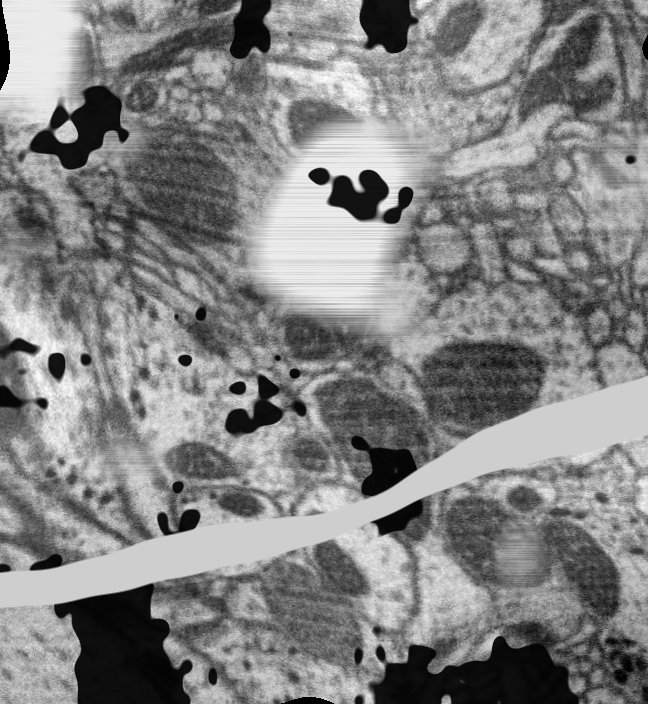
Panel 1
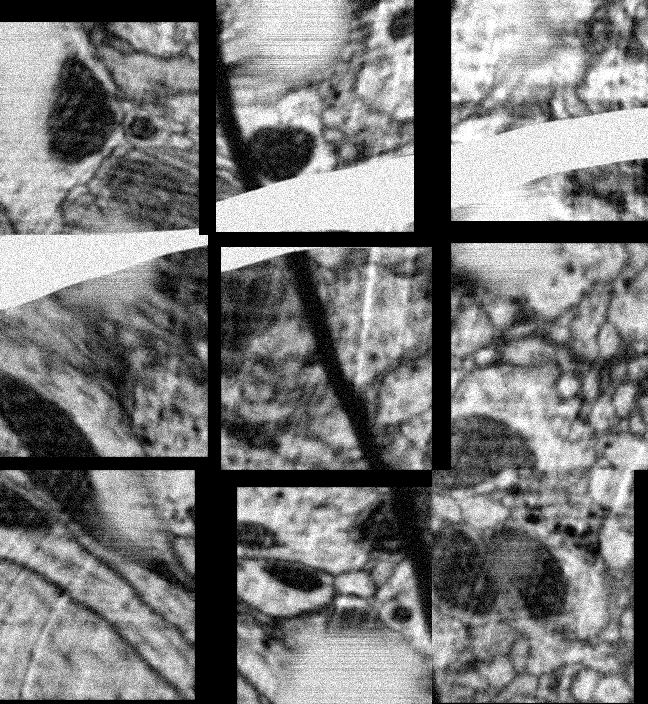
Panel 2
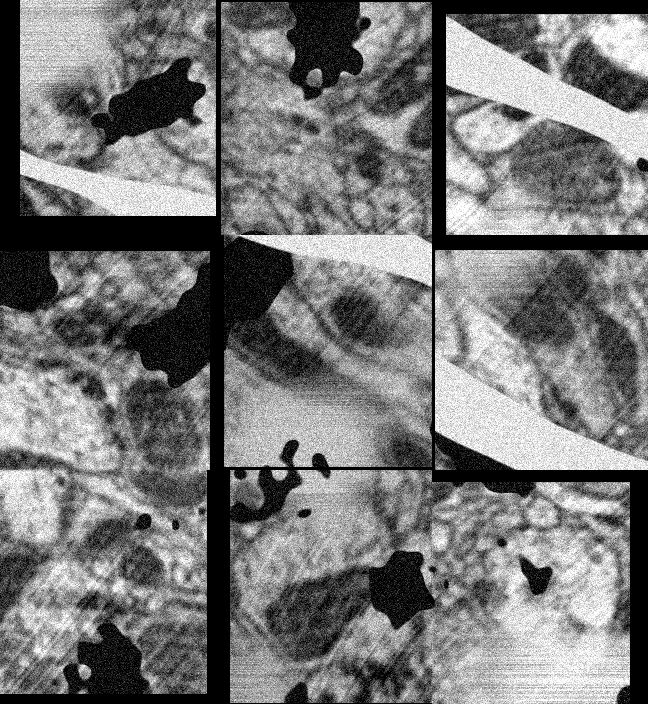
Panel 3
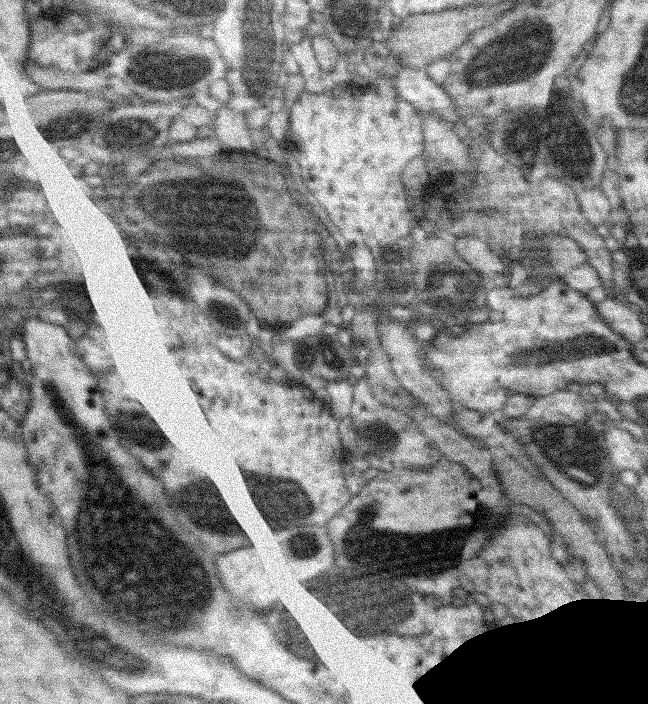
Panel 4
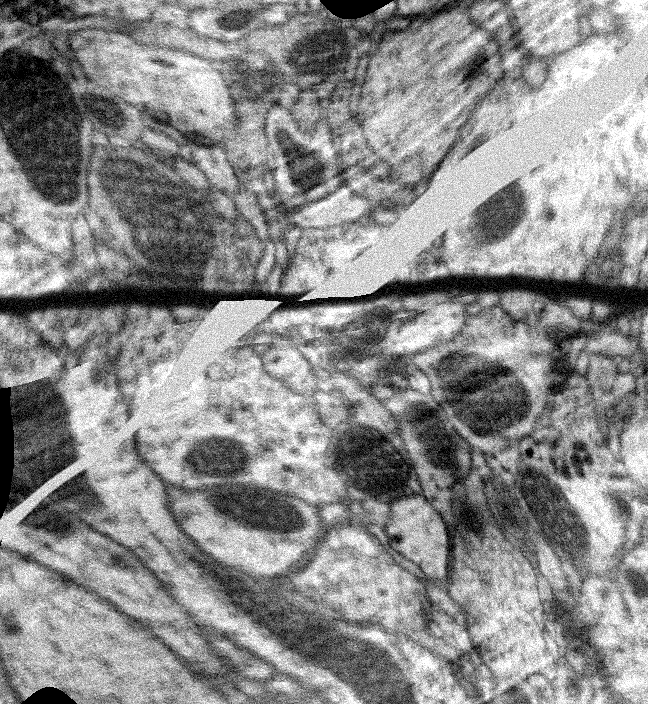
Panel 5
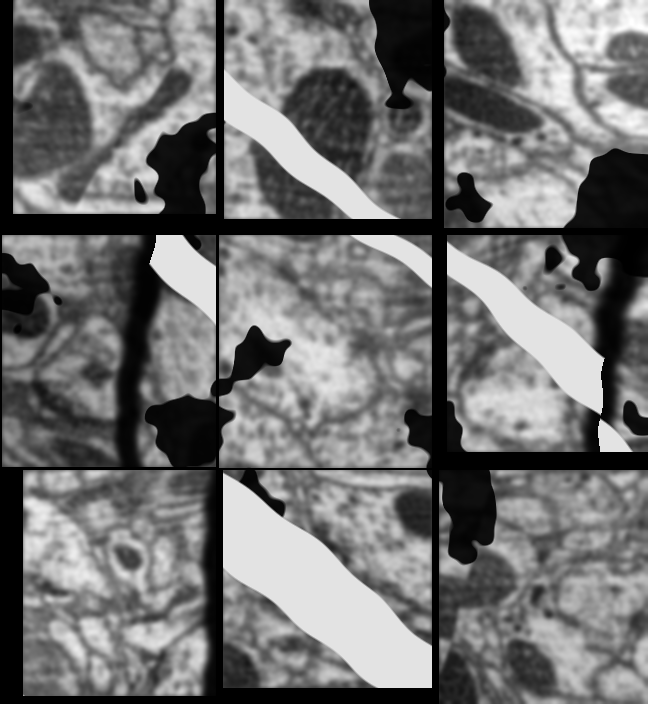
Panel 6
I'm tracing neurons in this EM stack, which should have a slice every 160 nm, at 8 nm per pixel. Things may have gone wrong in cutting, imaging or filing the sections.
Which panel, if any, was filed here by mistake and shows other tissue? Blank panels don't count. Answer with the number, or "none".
none

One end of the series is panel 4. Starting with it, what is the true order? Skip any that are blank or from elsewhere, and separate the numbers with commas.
4, 3, 1, 2, 5, 6

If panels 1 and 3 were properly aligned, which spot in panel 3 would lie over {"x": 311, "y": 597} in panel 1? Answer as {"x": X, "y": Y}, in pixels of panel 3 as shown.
{"x": 558, "y": 143}

